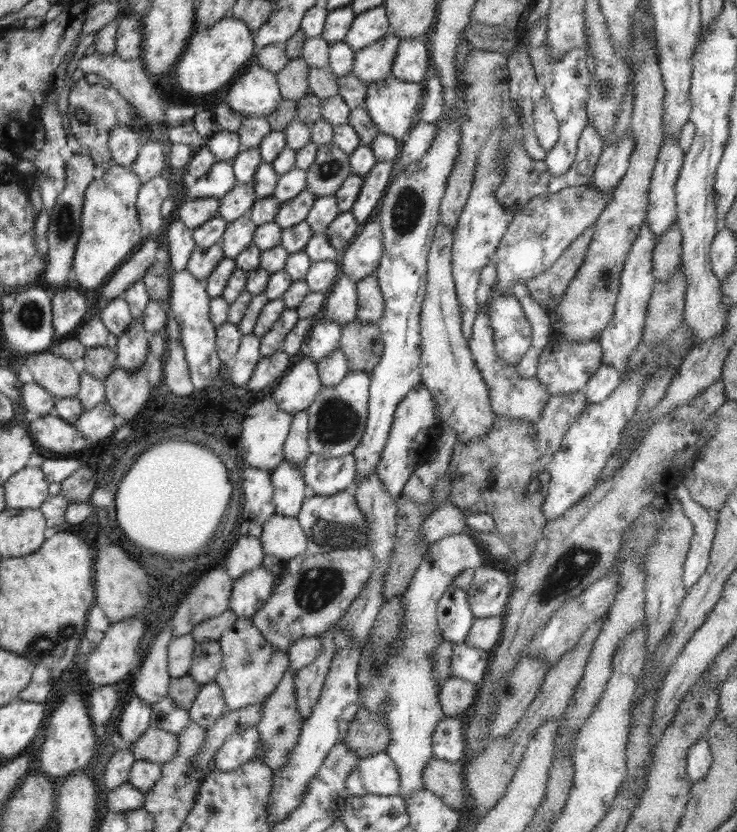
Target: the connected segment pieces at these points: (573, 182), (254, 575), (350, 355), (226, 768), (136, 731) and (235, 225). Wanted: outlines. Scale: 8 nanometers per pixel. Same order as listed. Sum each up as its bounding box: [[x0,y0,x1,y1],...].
[[549,124,605,193],[229,565,276,617],[339,319,383,374],[211,728,259,772],[116,695,152,752],[220,214,258,259]]

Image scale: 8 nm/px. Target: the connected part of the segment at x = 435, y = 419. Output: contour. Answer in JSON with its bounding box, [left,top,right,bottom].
[375,382,444,501]

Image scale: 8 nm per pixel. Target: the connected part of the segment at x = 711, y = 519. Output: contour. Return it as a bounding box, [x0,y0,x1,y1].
[673,483,718,590]

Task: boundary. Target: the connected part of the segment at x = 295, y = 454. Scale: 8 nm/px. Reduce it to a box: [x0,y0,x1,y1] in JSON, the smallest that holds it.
[283,411,310,470]

